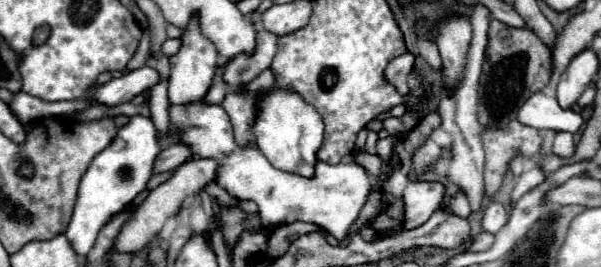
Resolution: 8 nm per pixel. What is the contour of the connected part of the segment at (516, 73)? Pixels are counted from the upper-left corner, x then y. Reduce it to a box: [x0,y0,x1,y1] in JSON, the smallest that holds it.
[479,19,551,127]

